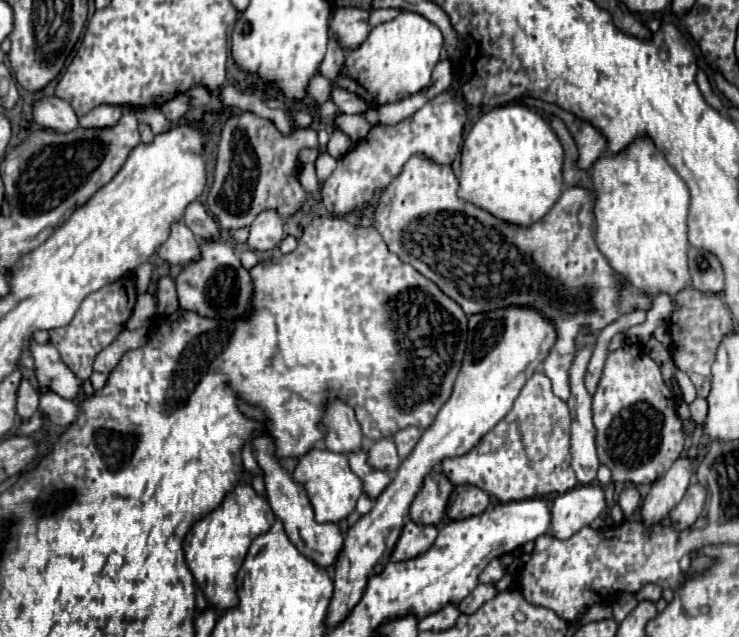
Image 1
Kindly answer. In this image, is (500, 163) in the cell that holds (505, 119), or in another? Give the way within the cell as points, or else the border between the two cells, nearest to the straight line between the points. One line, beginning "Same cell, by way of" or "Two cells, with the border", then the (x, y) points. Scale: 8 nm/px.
Same cell, by way of (503, 141)

